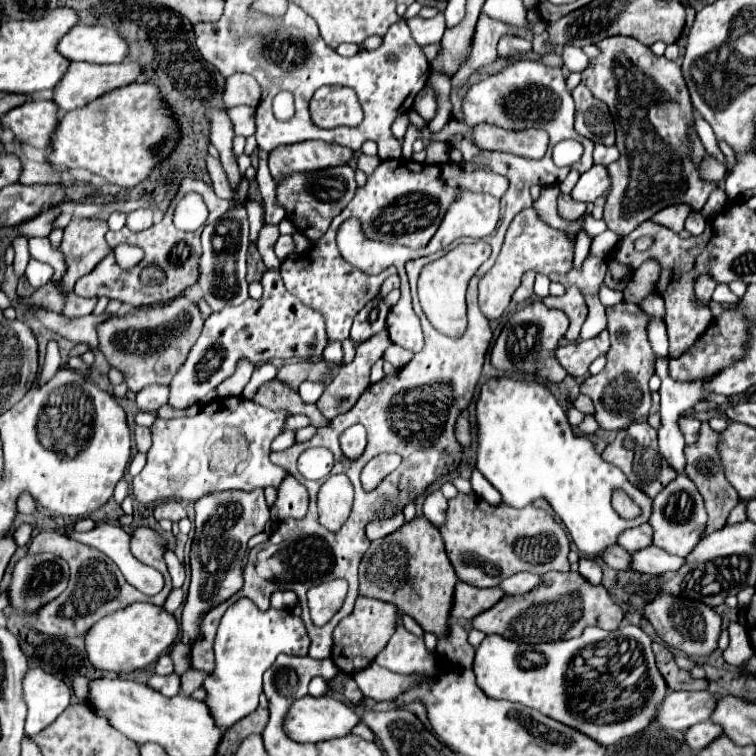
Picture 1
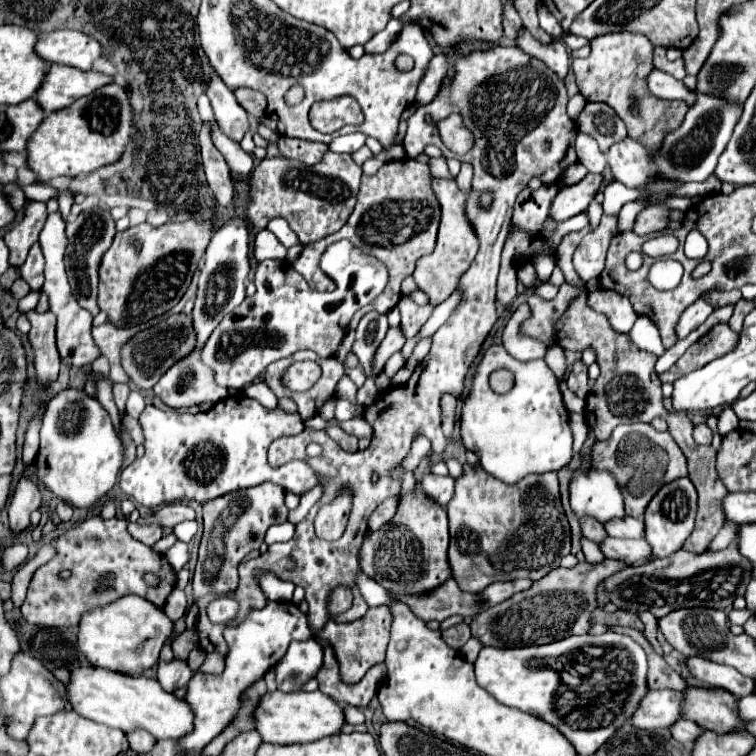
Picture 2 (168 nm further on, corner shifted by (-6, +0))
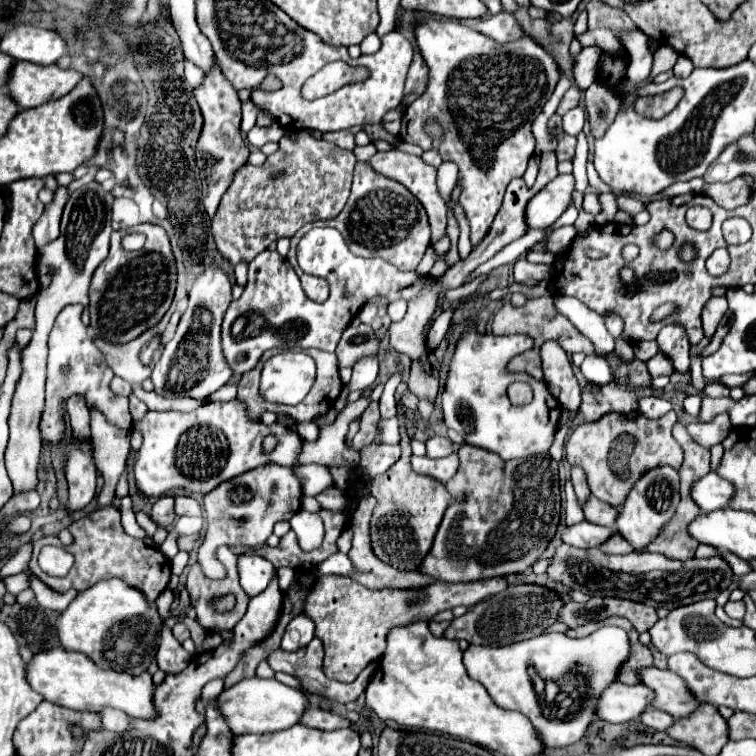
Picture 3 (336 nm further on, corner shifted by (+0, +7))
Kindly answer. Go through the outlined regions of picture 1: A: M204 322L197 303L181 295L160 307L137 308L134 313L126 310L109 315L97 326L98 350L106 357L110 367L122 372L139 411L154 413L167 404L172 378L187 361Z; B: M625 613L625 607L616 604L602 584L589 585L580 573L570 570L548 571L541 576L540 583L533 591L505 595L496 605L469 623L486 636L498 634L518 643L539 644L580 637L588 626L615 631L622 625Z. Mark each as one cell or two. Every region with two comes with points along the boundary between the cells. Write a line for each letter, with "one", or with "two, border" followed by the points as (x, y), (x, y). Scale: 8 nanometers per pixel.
A: two, border (168, 386), (163, 383), (147, 384), (134, 395)
B: one

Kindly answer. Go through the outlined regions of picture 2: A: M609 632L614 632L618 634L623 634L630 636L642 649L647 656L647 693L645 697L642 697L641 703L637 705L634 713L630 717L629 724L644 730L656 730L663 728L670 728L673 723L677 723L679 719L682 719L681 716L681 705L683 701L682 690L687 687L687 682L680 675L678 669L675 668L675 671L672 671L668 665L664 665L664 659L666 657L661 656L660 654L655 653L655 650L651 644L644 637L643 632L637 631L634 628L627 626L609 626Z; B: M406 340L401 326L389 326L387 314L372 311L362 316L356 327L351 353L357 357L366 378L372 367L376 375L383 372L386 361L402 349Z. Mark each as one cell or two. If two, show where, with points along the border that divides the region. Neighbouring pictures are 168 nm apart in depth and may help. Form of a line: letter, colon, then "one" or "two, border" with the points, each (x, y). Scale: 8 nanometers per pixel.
A: two, border (648, 690), (664, 688), (681, 690)
B: two, border (389, 326), (374, 352), (373, 366)

